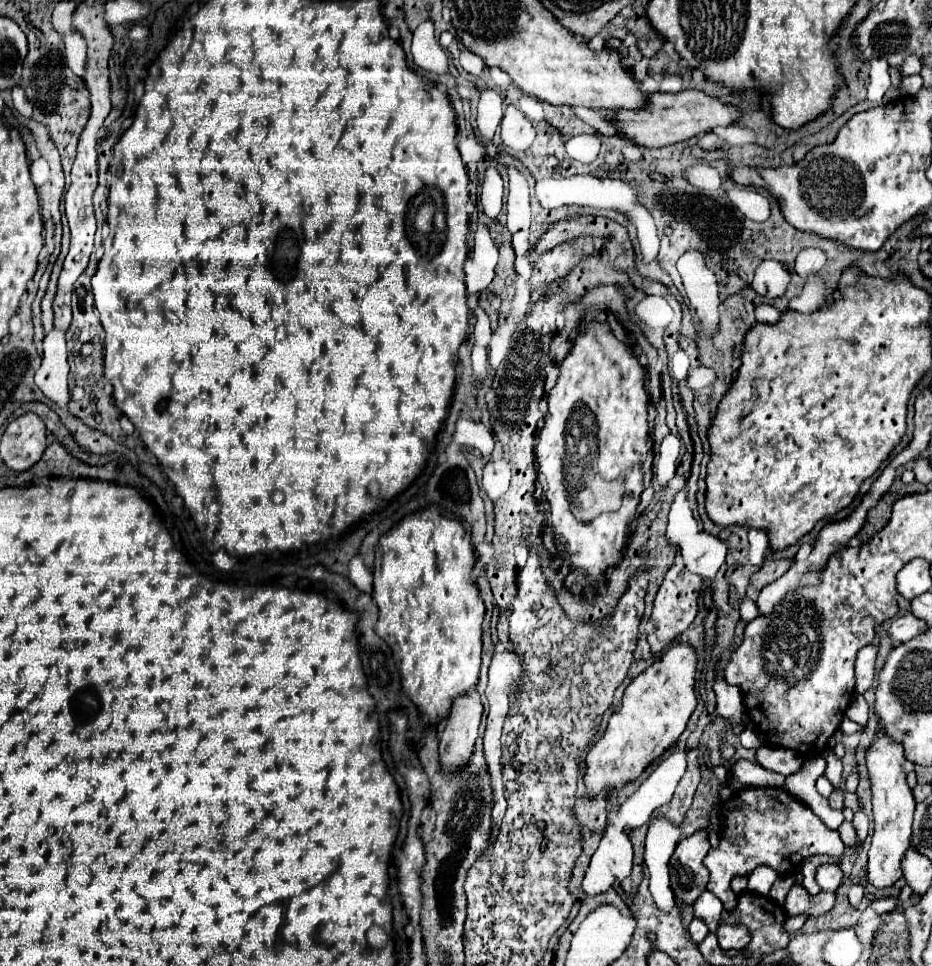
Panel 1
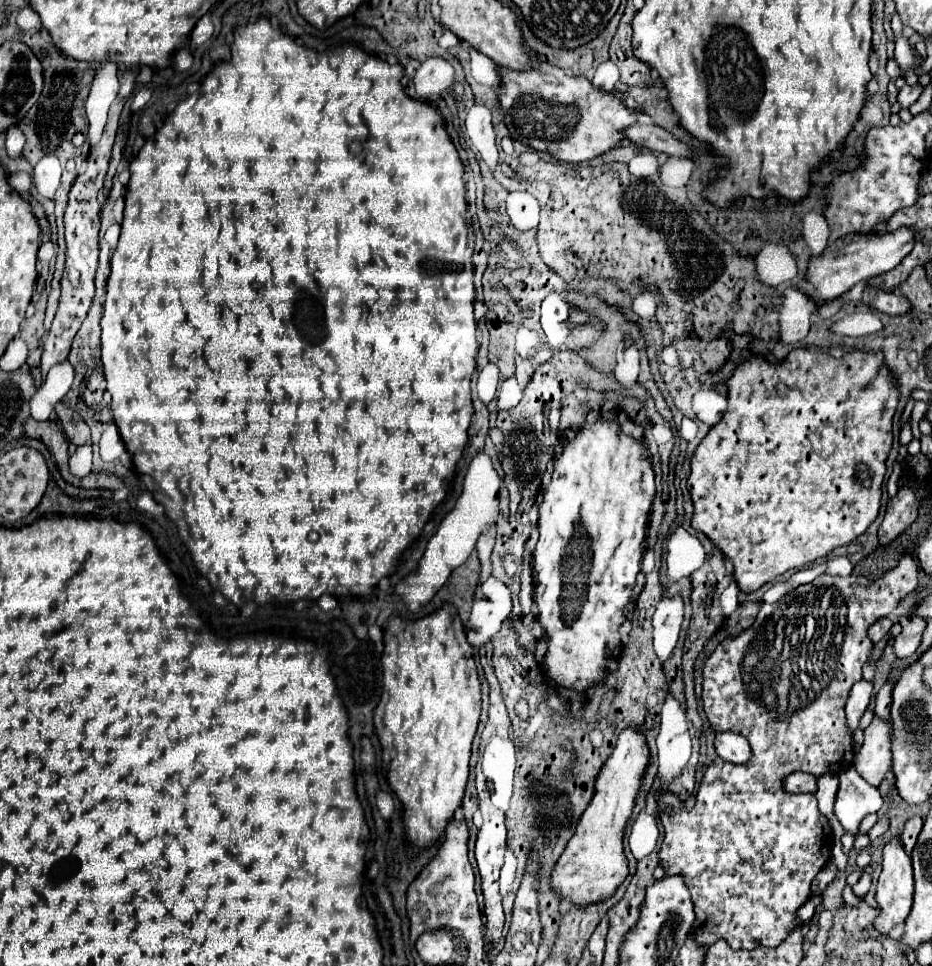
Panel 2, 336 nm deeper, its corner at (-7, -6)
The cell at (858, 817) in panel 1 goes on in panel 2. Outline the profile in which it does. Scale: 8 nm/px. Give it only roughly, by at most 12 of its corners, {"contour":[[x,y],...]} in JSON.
{"contour":[[879,717],[865,729],[855,767],[879,785],[891,763],[891,723]]}

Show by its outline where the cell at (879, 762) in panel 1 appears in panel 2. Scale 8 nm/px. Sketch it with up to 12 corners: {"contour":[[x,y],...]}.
{"contour":[[899,837],[883,847],[875,919],[887,935],[913,905],[913,867]]}

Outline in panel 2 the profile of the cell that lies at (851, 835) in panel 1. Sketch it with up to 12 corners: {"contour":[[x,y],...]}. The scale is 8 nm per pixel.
{"contour":[[863,871],[853,885],[853,893],[865,897],[871,887],[871,875]]}

